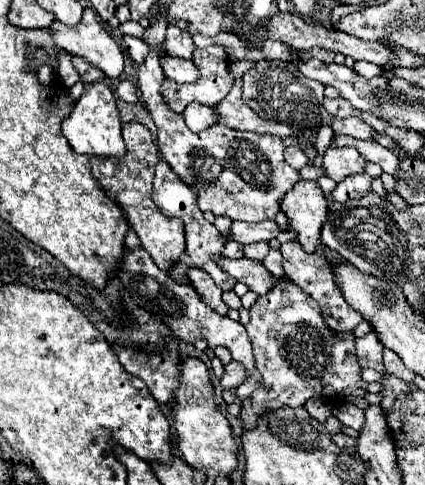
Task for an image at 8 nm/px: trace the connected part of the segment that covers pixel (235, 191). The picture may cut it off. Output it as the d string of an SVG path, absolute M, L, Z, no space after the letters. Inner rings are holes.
M157 16L153 20L153 24L147 28L143 40L151 46L151 54L147 56L147 60L139 66L139 88L143 94L143 102L157 126L157 146L161 152L161 158L173 168L173 172L185 182L189 184L195 192L197 192L197 204L199 210L203 212L213 212L215 216L227 216L229 220L241 220L241 222L253 222L259 224L263 220L275 218L275 214L279 212L279 202L281 198L301 180L299 172L293 170L285 160L283 160L283 142L279 136L271 136L271 134L251 134L251 132L239 132L239 130L231 130L225 126L211 126L203 132L191 132L181 114L173 112L167 108L167 104L163 102L159 88L161 88L165 74L163 68L159 66L159 52L163 50L163 42L165 42L165 28L167 28L167 20L165 16ZM197 158L203 158L203 164L193 164L197 162Z

